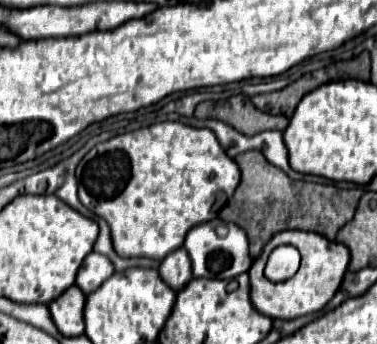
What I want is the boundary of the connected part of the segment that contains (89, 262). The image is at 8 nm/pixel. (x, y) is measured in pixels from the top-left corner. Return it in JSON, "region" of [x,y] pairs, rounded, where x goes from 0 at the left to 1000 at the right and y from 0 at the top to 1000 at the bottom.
{"region":[[[241,733],[241,738],[220,756],[220,767],[215,767],[215,779],[210,779],[210,791],[204,791],[204,808],[199,808],[199,826],[204,826],[225,855],[236,855],[241,843],[263,837],[300,791],[305,791],[305,779],[294,773],[294,762],[289,762],[284,744],[257,738],[257,733]]]}

